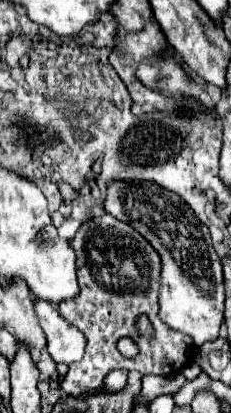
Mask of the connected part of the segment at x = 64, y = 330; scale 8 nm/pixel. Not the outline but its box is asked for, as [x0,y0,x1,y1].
[34,299,86,365]

